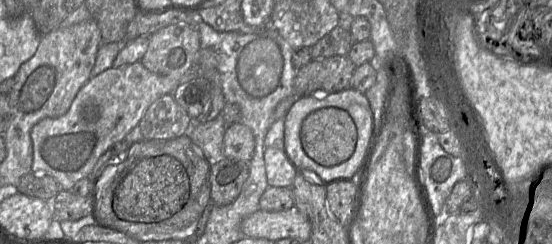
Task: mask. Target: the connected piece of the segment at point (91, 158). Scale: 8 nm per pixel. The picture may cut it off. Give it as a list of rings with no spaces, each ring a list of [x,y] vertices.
[[[135,62],[124,67],[109,68],[92,76],[79,90],[69,110],[57,118],[45,118],[31,129],[33,146],[32,171],[54,177],[62,190],[71,190],[77,181],[88,177],[99,157],[136,126],[149,106],[166,94],[172,94],[179,85],[179,79],[158,75],[146,69],[142,63]]]

